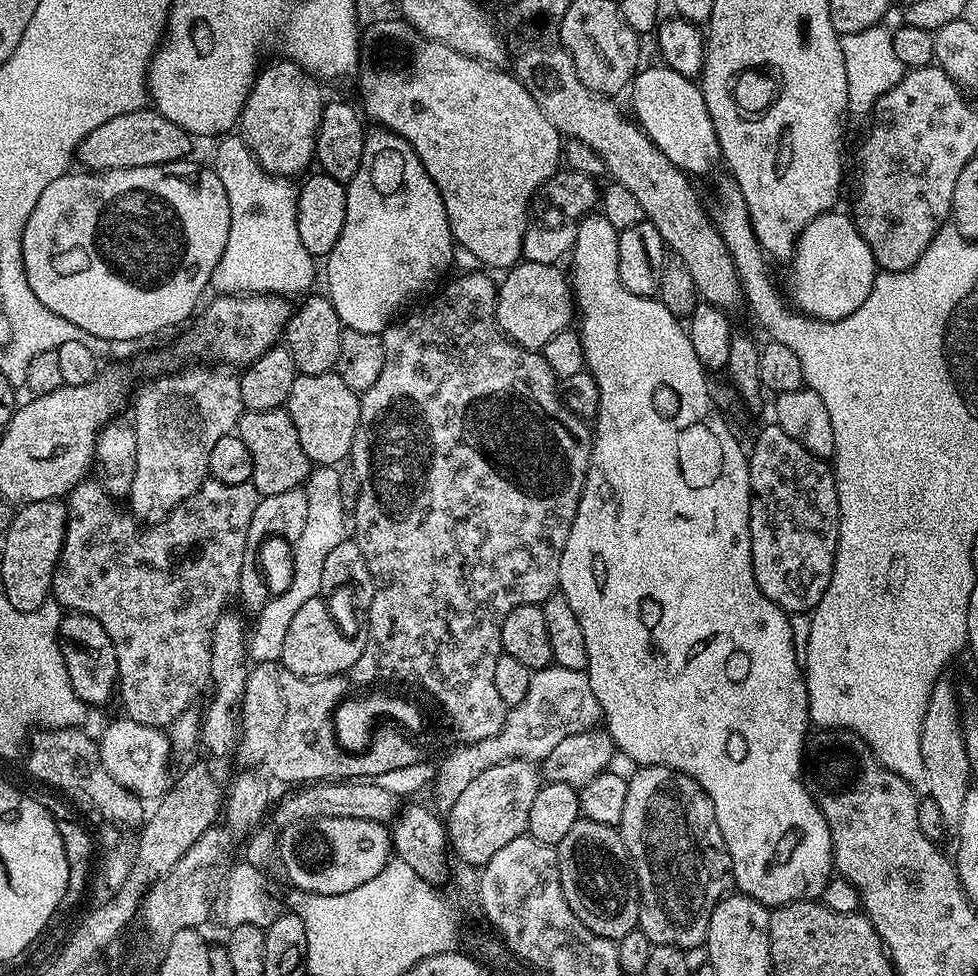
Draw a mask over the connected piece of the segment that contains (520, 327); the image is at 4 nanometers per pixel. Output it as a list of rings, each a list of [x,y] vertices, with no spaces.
[[[524,260],[503,273],[496,290],[496,328],[518,346],[543,350],[554,334],[565,331],[574,320],[572,285],[565,269],[555,264]]]

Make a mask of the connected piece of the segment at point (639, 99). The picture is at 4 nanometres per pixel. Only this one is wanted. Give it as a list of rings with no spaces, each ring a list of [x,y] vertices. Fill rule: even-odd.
[[[665,64],[657,65],[641,67],[633,76],[631,115],[670,162],[689,175],[704,174],[721,157],[713,120],[706,109],[704,91],[691,77],[678,74]]]

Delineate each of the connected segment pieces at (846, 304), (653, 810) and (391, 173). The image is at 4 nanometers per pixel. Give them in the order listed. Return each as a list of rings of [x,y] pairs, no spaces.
[[[840,211],[824,212],[811,220],[800,231],[795,253],[790,260],[792,273],[788,276],[787,299],[797,313],[813,321],[845,320],[854,314],[854,310],[866,302],[878,277],[876,259],[856,229],[856,221],[847,211]]]
[[[645,764],[635,771],[633,776],[627,777],[626,802],[623,803],[618,831],[640,891],[639,931],[644,932],[654,946],[699,949],[708,933],[714,906],[729,895],[734,884],[732,859],[714,814],[714,802],[710,802],[706,790],[702,790],[694,778],[678,770],[670,770],[664,764]]]
[[[387,130],[375,131],[365,135],[362,166],[358,166],[358,174],[346,184],[346,222],[338,242],[334,242],[334,250],[326,258],[326,295],[344,328],[380,336],[397,315],[395,312],[411,296],[418,295],[427,284],[434,283],[447,268],[449,270],[454,241],[442,194],[438,194],[438,186],[434,186],[430,174],[426,174],[426,166],[422,166],[410,142]]]

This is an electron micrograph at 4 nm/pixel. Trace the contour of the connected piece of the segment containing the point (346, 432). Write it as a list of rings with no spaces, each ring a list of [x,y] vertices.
[[[335,371],[326,374],[297,375],[294,386],[290,386],[290,398],[286,410],[294,422],[294,430],[298,430],[298,442],[302,442],[302,450],[306,450],[306,458],[316,466],[340,466],[349,459],[354,442],[354,434],[358,430],[360,417],[360,396]]]

